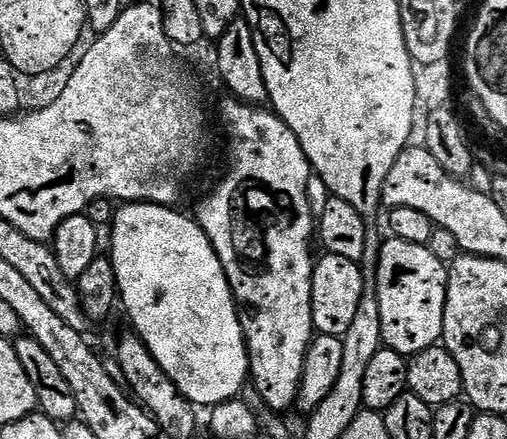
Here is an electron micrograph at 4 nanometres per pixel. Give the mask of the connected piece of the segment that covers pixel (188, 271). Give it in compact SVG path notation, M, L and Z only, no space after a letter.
M130 202L119 207L116 219L112 222L112 251L110 257L114 264L114 276L116 277L116 289L122 306L128 309L128 318L132 321L131 329L139 335L141 341L147 346L153 358L160 364L173 384L187 398L194 407L211 408L219 406L221 402L231 402L237 397L236 394L250 378L248 369L248 345L244 343L244 330L240 327L240 310L236 305L236 299L232 296L232 289L228 283L226 272L210 244L210 240L204 234L204 230L198 222L184 214L179 214L176 208L169 208L164 204L154 202Z

